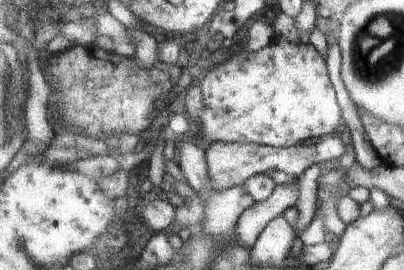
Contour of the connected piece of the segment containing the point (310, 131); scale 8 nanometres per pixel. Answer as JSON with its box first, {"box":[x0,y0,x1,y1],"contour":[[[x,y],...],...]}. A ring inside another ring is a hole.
{"box":[200,37,345,149],"contour":[[[277,37],[273,45],[258,52],[242,50],[209,72],[202,82],[207,109],[201,117],[203,135],[200,142],[207,149],[217,142],[257,143],[273,147],[293,147],[319,142],[325,136],[345,132],[343,109],[333,87],[327,61],[312,43],[293,44],[285,37]]]}

